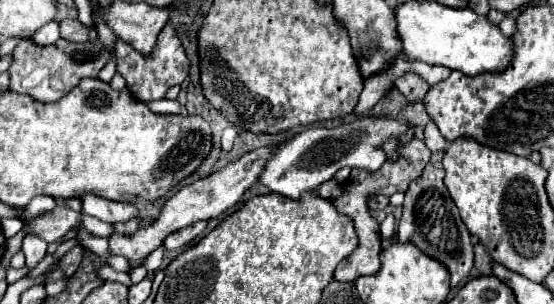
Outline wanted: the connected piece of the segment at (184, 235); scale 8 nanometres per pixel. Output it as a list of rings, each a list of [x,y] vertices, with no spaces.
[[[199,221],[199,223],[193,223],[191,227],[185,227],[181,231],[175,231],[173,235],[167,235],[165,239],[165,247],[171,251],[171,249],[181,249],[185,245],[189,245],[191,241],[195,241],[203,229],[207,227],[207,221]]]

